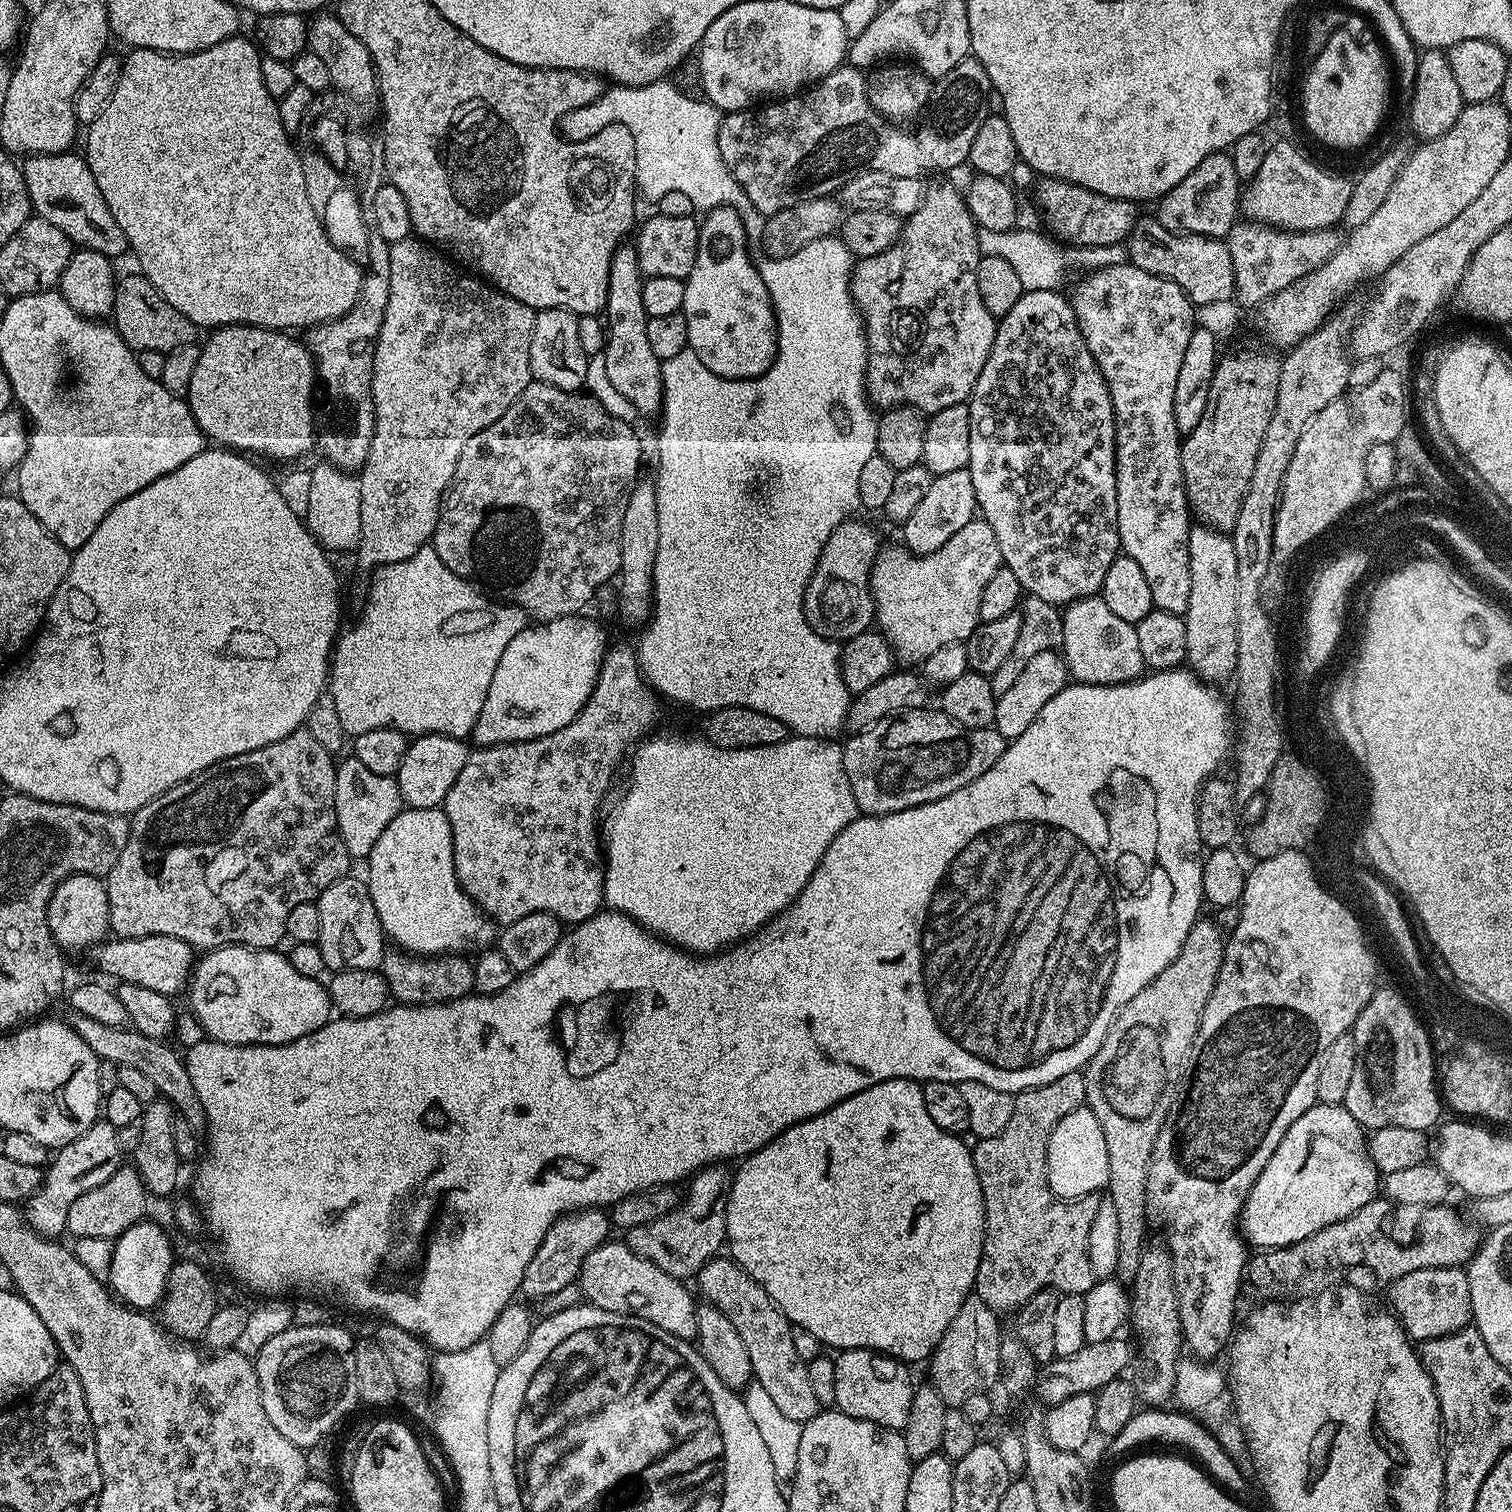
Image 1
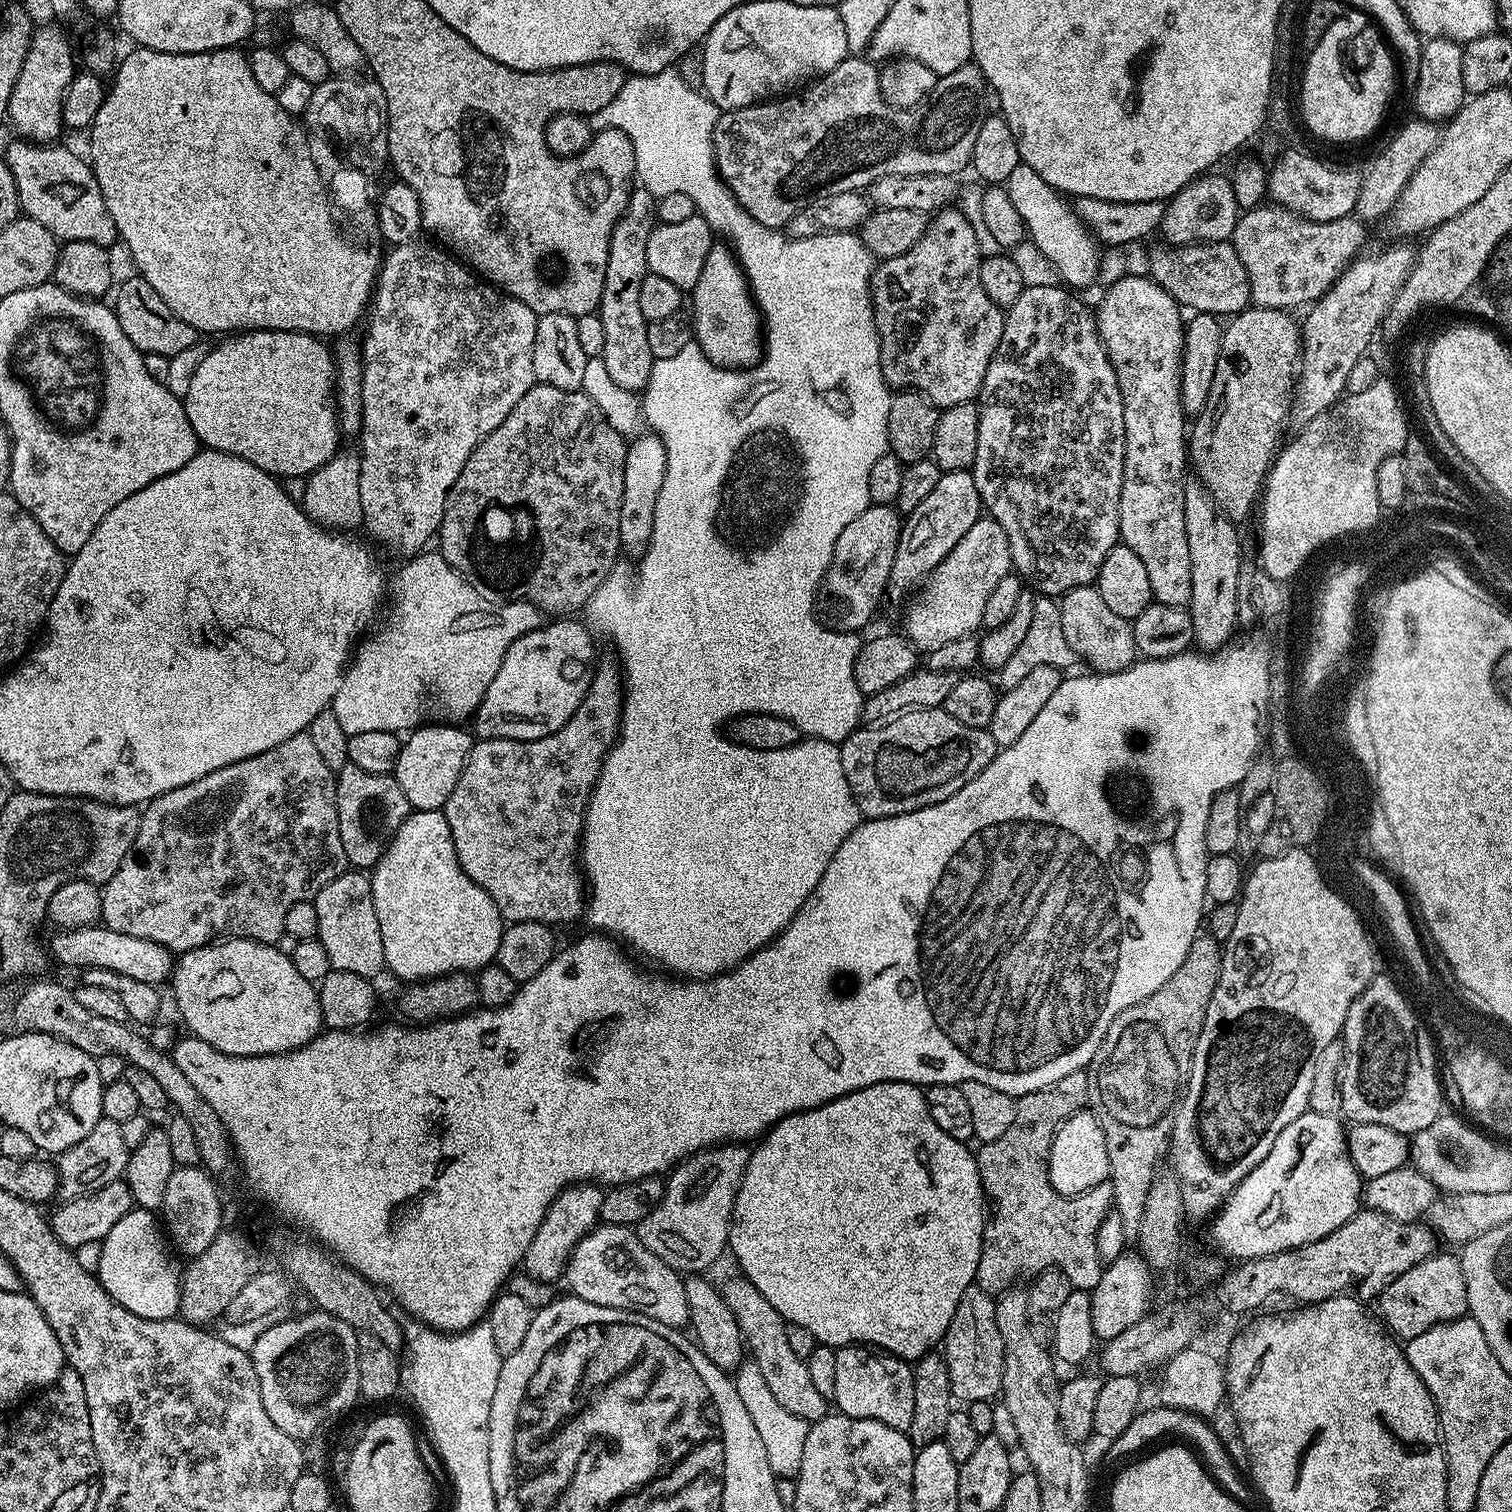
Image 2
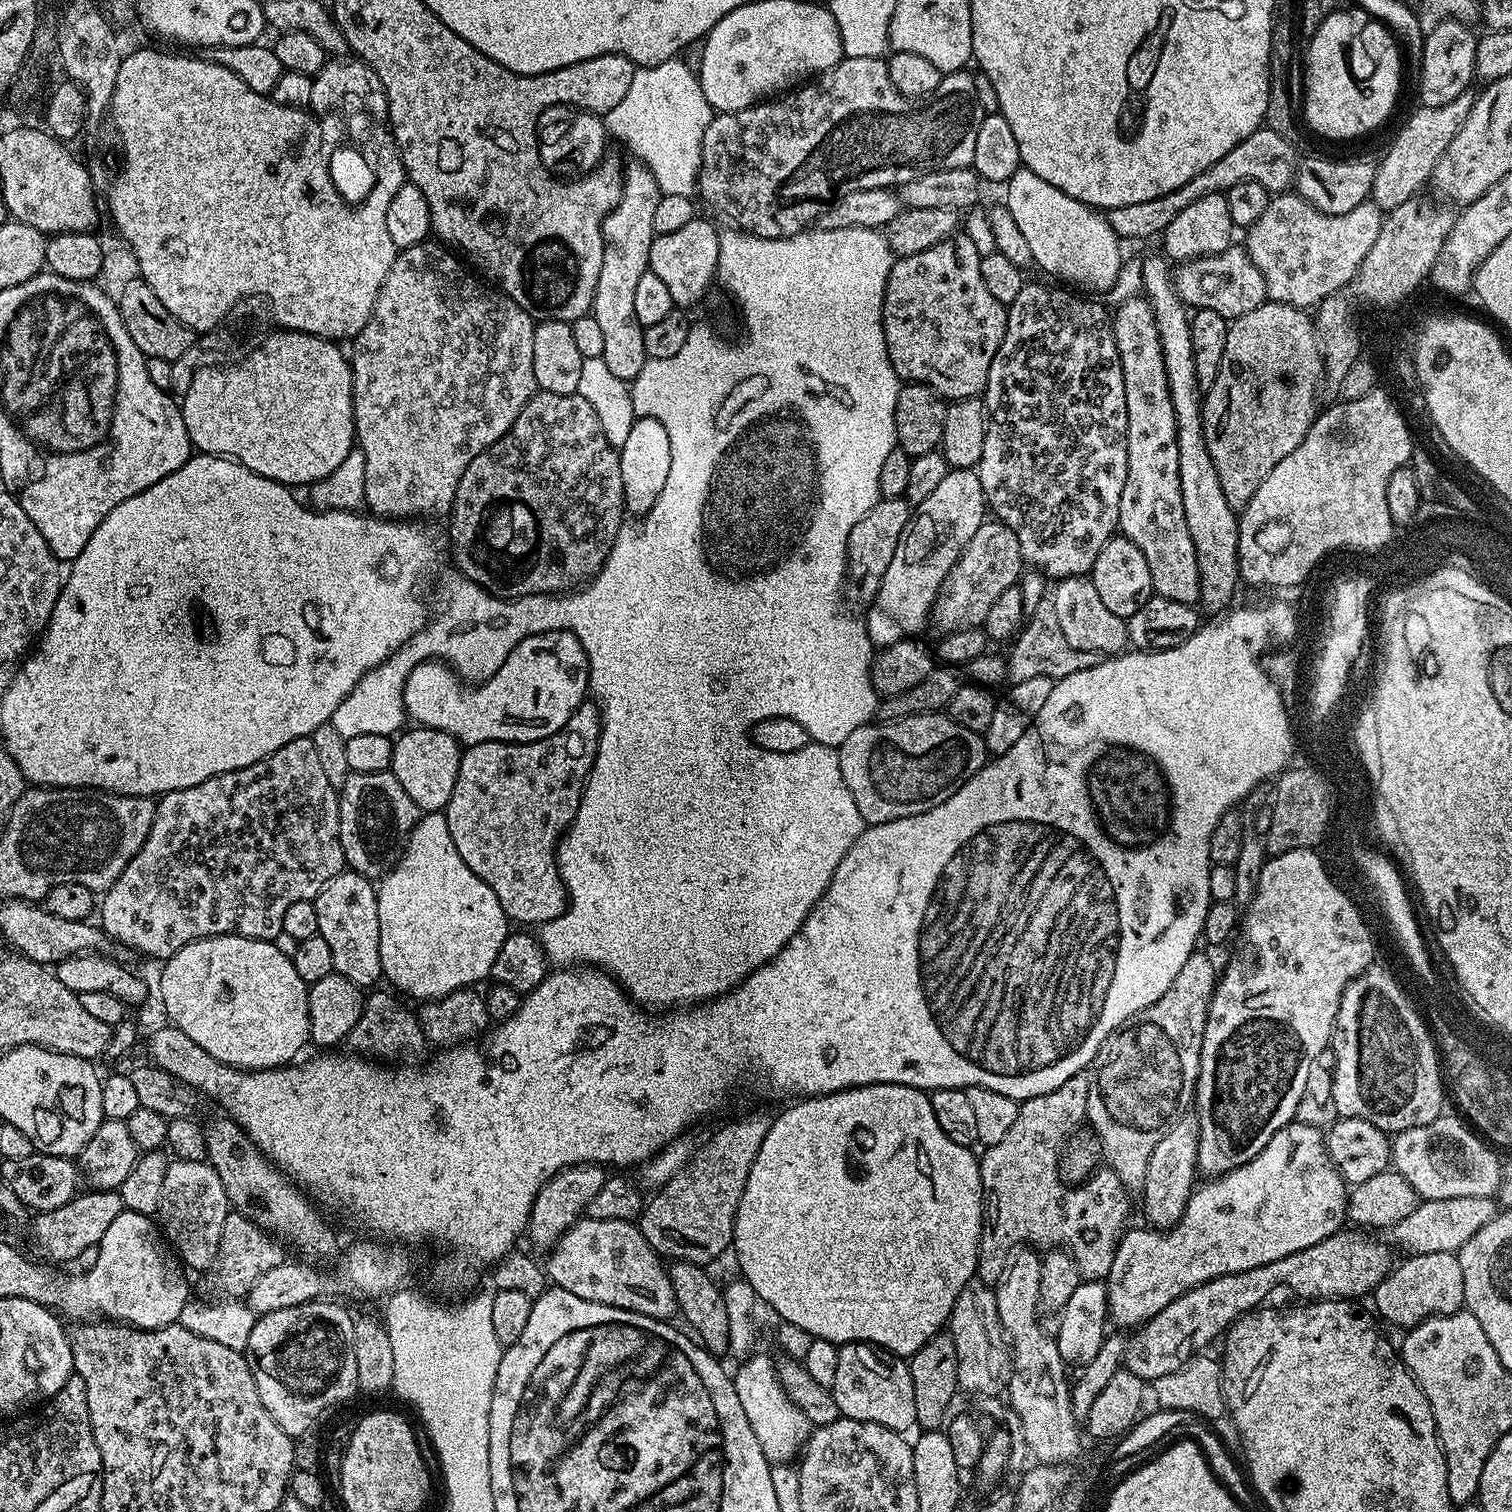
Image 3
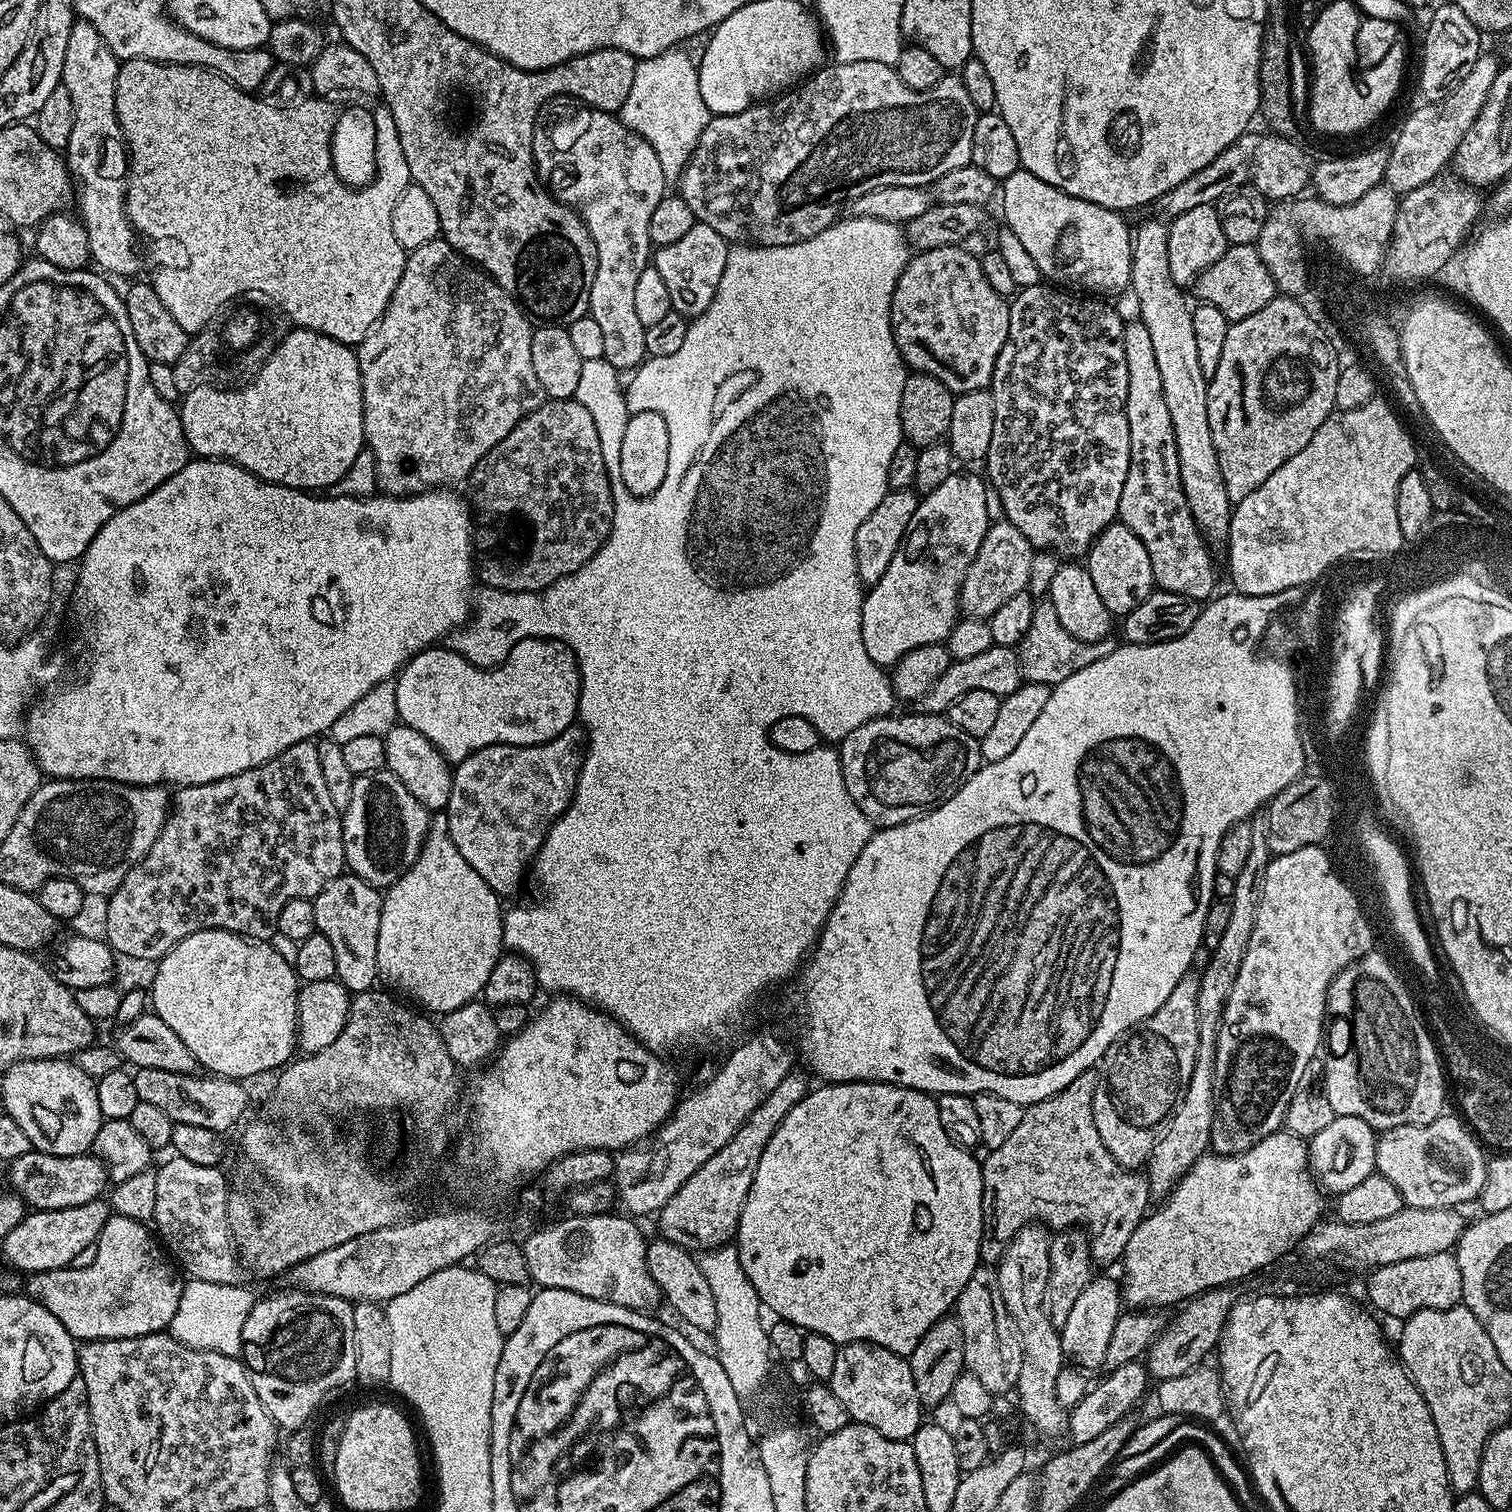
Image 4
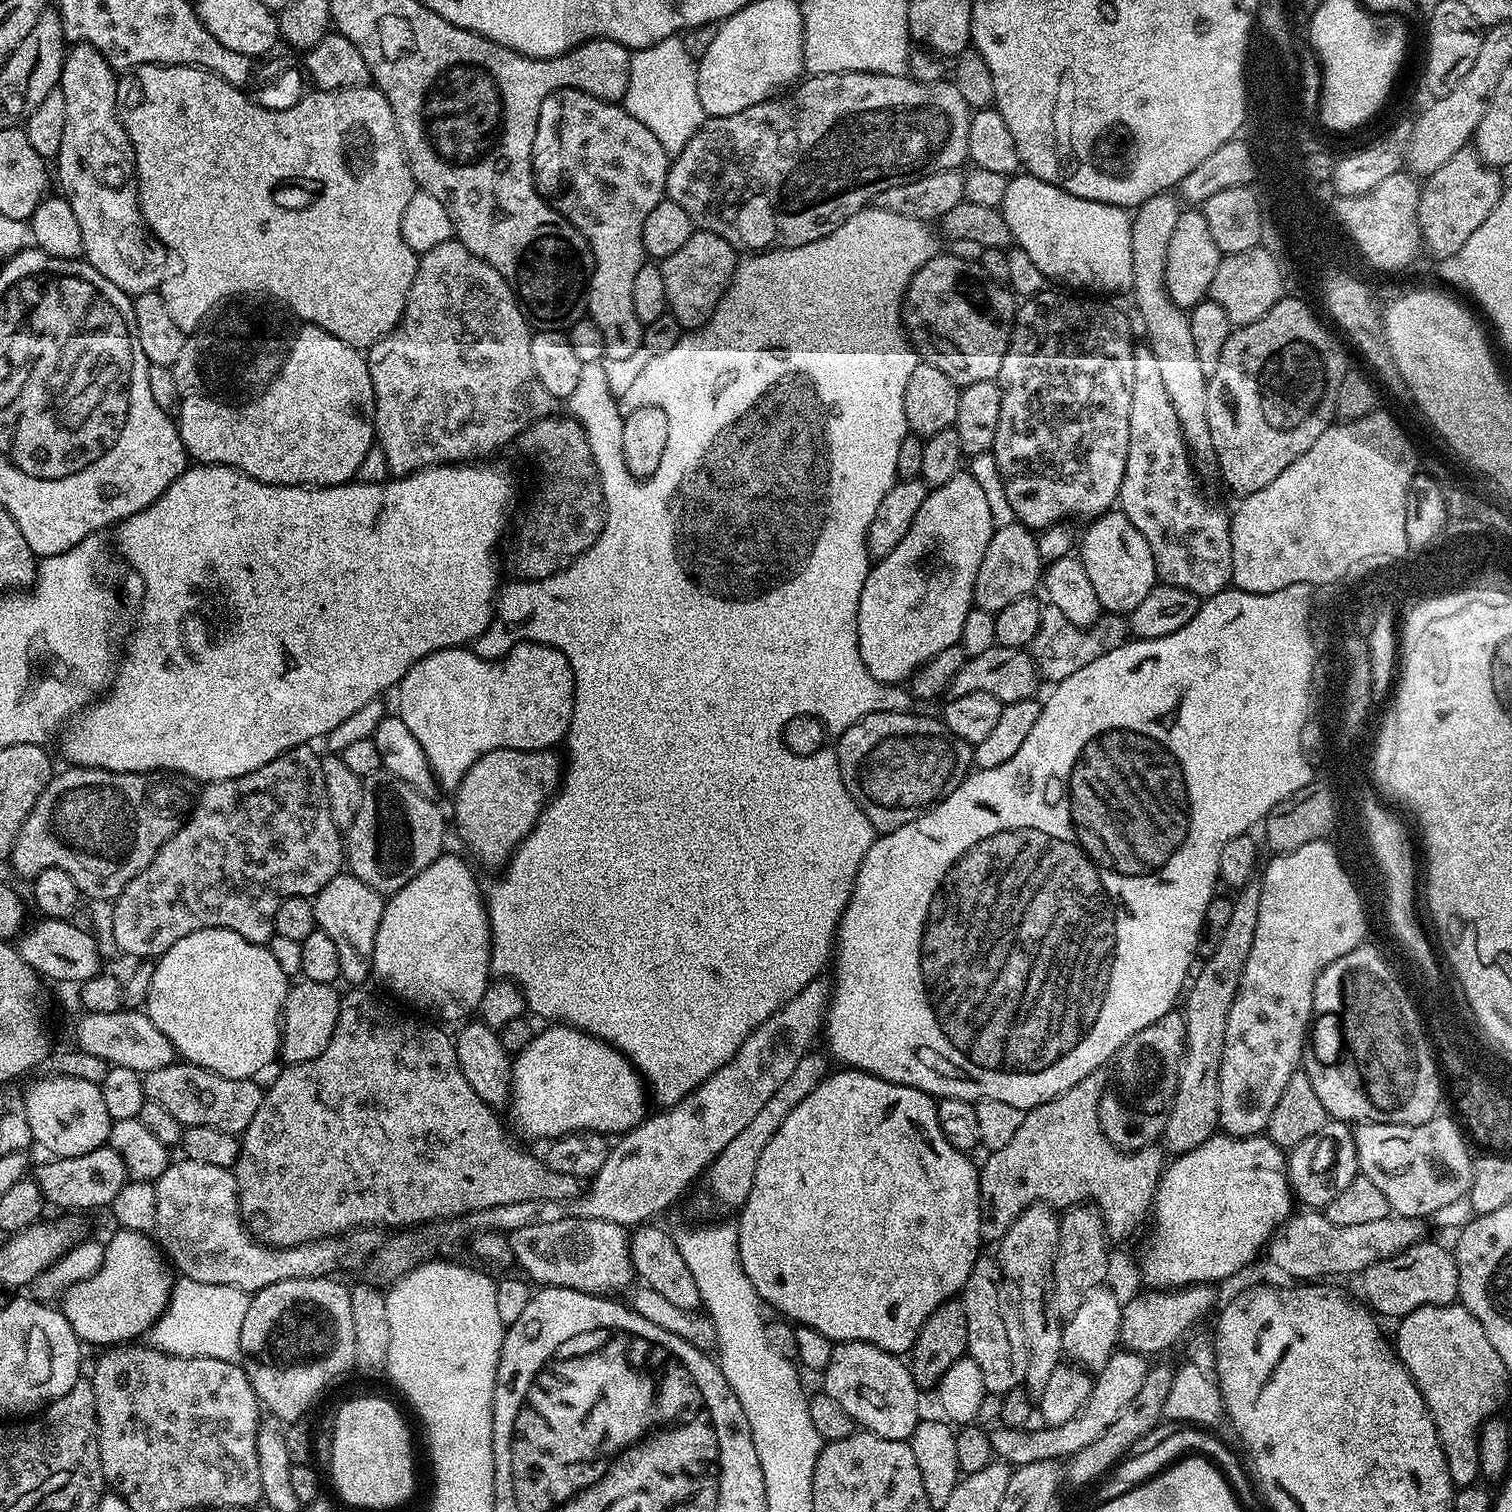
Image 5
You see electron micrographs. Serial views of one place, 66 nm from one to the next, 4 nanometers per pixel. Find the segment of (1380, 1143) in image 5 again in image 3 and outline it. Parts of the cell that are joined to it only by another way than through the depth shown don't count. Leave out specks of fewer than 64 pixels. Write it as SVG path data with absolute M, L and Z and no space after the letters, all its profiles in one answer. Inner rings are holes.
M1441 1114L1437 1120L1426 1126L1414 1126L1405 1132L1395 1133L1391 1141L1391 1167L1410 1182L1420 1200L1438 1198L1474 1198L1475 1196L1495 1197L1500 1191L1501 1157L1496 1157L1491 1147L1459 1115Z

